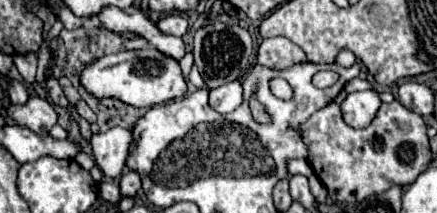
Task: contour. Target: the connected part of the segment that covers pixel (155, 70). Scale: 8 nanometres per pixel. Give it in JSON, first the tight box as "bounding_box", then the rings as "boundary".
{"bounding_box":[80,47,186,107],"boundary":[[[154,47],[104,55],[82,71],[80,83],[98,99],[116,97],[132,107],[152,107],[186,95],[186,81],[178,61],[170,59]]]}

